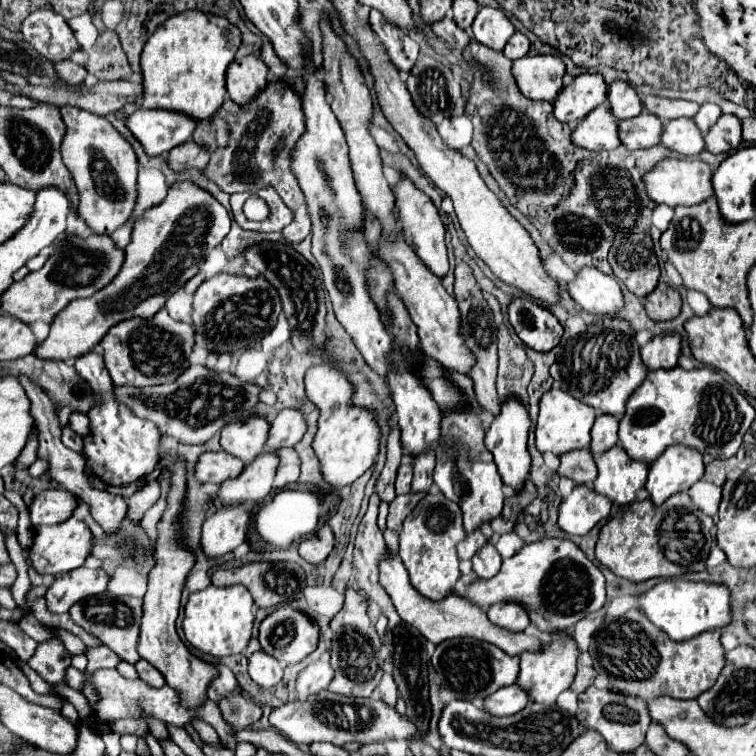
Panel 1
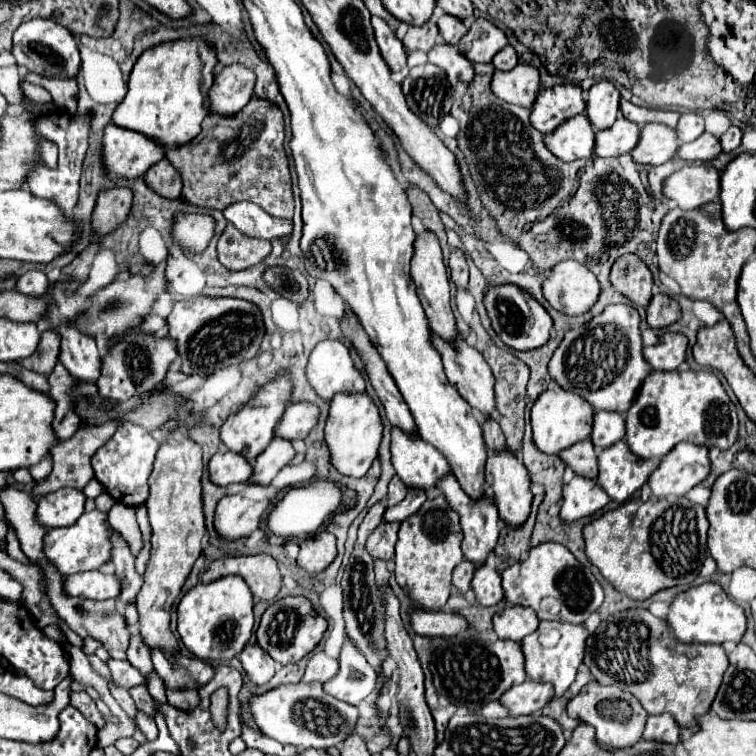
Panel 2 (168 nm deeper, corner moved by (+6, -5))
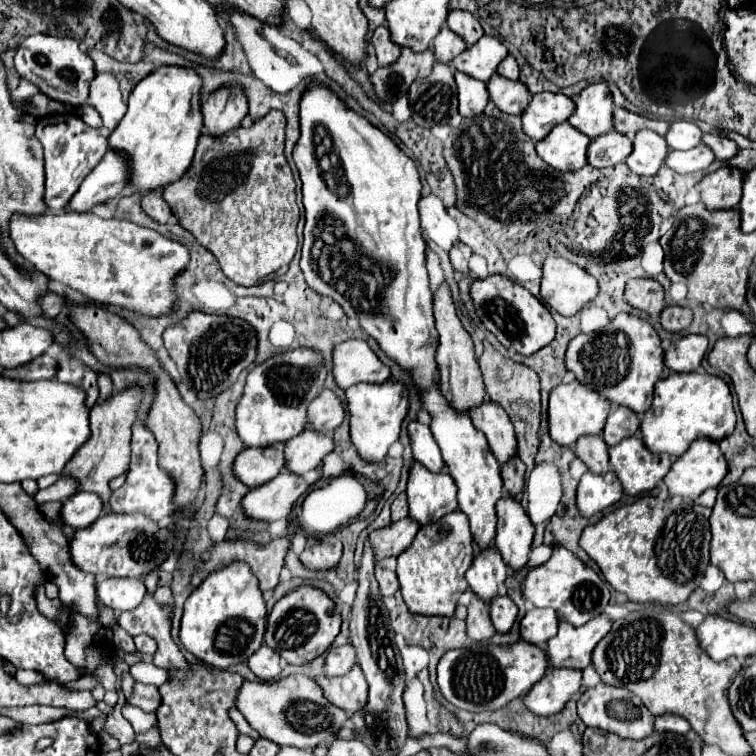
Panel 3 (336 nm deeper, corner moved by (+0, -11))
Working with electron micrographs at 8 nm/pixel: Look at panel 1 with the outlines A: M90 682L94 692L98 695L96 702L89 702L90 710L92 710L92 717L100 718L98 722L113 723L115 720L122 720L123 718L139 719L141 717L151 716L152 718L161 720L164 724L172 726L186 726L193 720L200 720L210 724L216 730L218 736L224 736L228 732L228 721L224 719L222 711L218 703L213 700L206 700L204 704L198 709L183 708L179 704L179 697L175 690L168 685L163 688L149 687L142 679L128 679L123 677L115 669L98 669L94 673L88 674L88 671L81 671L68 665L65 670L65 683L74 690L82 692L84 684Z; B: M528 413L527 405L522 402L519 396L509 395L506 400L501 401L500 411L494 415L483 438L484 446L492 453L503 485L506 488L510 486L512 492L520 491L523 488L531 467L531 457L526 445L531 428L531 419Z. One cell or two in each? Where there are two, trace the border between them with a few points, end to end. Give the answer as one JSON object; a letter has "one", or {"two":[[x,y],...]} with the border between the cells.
{"A":"one","B":"one"}

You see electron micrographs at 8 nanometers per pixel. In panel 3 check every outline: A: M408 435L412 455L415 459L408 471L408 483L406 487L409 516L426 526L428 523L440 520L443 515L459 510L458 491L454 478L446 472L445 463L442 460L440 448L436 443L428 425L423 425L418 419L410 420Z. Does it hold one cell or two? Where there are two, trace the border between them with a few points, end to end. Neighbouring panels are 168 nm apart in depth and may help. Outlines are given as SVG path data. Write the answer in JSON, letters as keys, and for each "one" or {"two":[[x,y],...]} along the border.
{"A":{"two":[[415,460],[418,460],[430,470],[445,471]]}}

